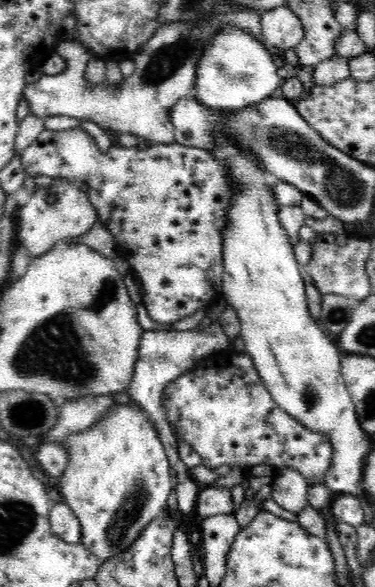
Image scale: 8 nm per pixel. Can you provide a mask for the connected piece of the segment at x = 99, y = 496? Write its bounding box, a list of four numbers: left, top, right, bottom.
[58,405,175,565]

